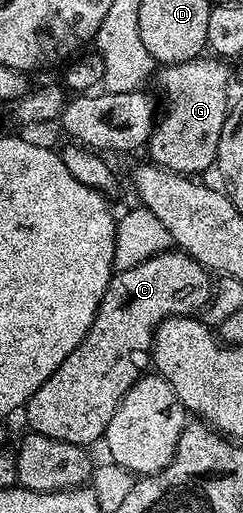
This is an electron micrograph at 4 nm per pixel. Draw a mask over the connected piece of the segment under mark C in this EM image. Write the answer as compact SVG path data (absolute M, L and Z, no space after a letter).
M178 248L164 250L162 254L154 254L133 268L112 273L111 282L105 288L105 296L85 340L81 340L81 344L69 352L61 368L57 368L57 372L53 372L53 376L49 376L49 380L45 380L45 384L41 384L41 388L37 388L37 392L33 392L28 400L25 407L27 422L31 425L28 427L41 436L84 448L90 447L90 442L98 438L100 441L106 435L109 420L113 420L113 412L117 412L117 404L125 392L129 392L132 384L142 378L152 365L151 343L155 341L155 330L166 318L198 315L213 297L211 278L212 275L200 262Z

